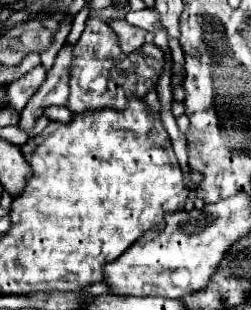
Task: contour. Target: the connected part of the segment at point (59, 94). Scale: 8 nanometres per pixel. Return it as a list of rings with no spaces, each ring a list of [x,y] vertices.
[[[64,45],[58,52],[53,68],[47,72],[47,80],[31,96],[29,104],[21,112],[19,128],[33,128],[35,120],[47,106],[65,106],[69,96],[69,71],[73,59],[73,47]]]

